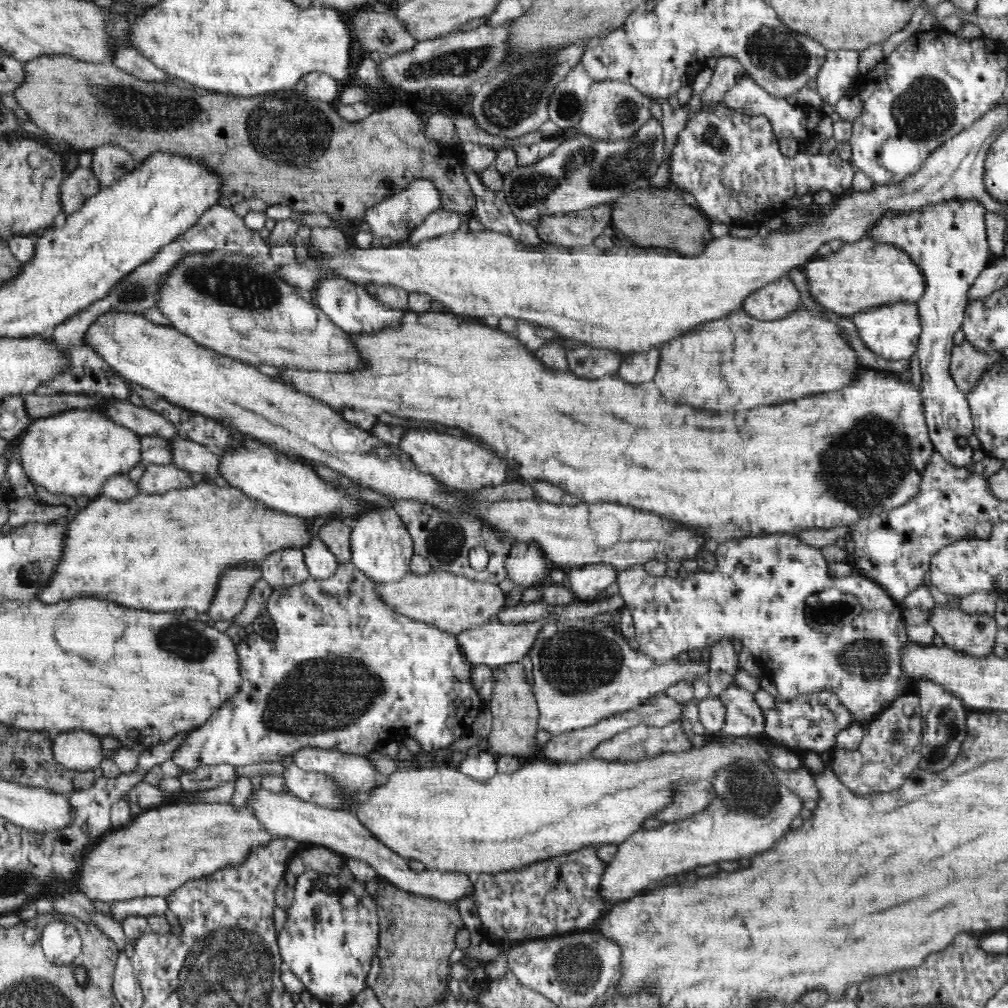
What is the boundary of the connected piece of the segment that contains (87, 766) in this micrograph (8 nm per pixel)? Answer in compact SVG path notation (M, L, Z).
M84 730L60 733L52 737L53 757L73 771L86 771L100 766L105 758L102 738Z

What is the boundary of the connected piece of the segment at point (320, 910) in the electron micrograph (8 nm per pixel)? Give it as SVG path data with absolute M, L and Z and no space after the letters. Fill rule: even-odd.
M304 869L297 875L293 901L287 908L284 928L277 931L282 964L300 979L306 991L327 1004L347 1005L365 987L372 964L377 961L379 920L375 897L354 876L327 875ZM348 888L357 898L355 908L344 909L340 896Z

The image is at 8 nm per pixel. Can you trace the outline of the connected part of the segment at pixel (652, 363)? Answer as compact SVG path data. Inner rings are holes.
M658 349L636 352L625 356L617 370L618 378L630 384L642 384L653 381L657 370Z

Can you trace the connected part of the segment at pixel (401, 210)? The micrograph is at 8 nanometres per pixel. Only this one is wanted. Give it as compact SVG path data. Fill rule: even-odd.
M416 179L400 191L386 195L384 199L369 208L362 221L370 225L370 233L378 238L388 237L393 245L407 244L413 229L422 224L423 220L436 209L442 208L442 191L438 189L436 182L430 179Z

